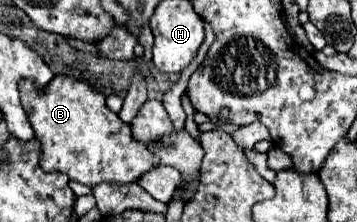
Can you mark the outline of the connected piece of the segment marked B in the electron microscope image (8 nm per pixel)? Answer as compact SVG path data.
M56 75L52 79L52 83L46 87L46 91L38 91L30 81L22 81L20 87L22 87L20 89L22 107L30 119L30 125L34 127L36 139L42 145L40 163L42 163L44 171L66 173L72 181L78 181L88 187L96 187L100 183L118 183L118 185L136 183L146 171L160 165L160 159L146 145L138 143L132 137L130 125L124 123L116 113L112 113L106 107L106 97L102 93L92 91L86 81Z

